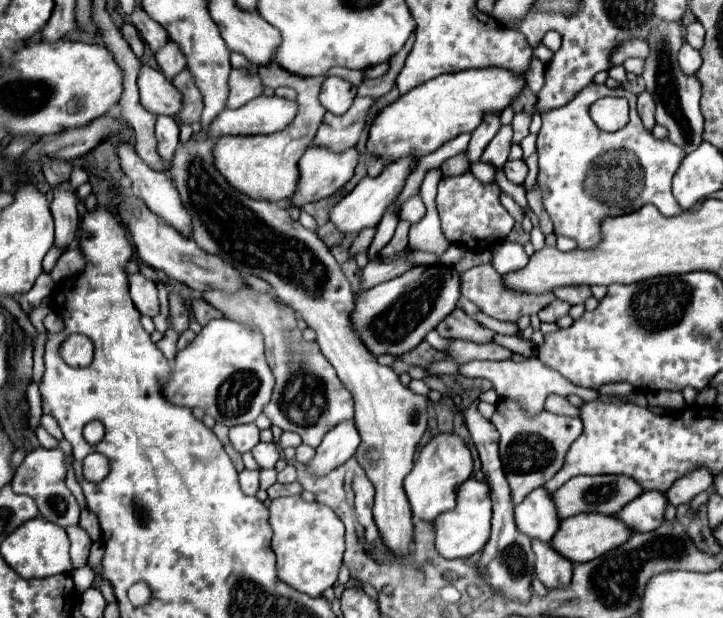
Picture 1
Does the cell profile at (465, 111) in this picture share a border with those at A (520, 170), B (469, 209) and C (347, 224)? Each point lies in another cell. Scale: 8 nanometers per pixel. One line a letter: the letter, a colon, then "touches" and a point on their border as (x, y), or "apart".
A: apart
B: apart
C: touches (401, 158)

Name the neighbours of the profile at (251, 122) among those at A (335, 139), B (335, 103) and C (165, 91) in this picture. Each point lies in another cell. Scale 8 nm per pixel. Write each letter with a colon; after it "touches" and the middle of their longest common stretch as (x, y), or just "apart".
A: apart
B: apart
C: apart

